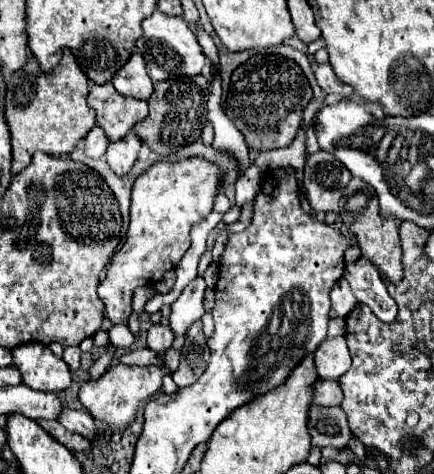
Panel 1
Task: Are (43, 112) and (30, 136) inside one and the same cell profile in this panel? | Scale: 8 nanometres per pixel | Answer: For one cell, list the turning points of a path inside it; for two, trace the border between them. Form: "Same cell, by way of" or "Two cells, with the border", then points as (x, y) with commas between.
Same cell, by way of (35, 124)

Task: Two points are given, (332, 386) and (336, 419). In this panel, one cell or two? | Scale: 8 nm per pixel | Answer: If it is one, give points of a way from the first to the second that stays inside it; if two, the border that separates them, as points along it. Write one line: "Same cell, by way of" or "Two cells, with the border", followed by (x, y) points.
Two cells, with the border (312, 404), (320, 405), (323, 407), (340, 406)

